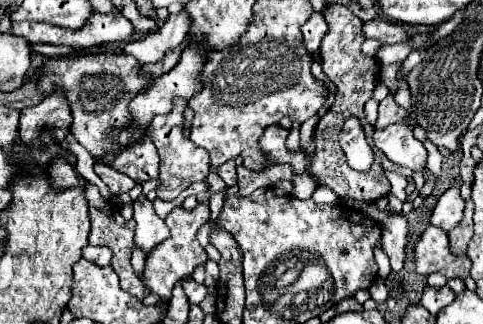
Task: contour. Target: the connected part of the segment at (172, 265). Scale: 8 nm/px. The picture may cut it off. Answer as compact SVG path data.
M198 204L192 210L184 210L182 206L176 206L168 216L166 216L166 226L170 228L170 238L164 240L162 244L158 244L150 256L146 258L146 266L144 266L144 276L142 282L148 290L156 292L162 300L168 300L172 294L172 288L178 280L182 280L182 276L188 276L194 272L196 266L204 266L208 260L208 254L204 252L204 248L198 244L198 230L208 222L210 218L210 210L208 204Z

